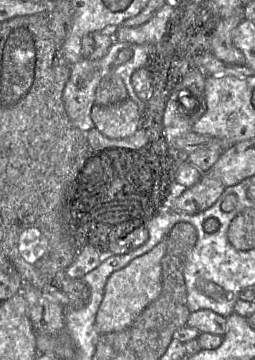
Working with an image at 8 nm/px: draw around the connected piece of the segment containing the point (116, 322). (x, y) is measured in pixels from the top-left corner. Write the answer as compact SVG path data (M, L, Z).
M164 238L152 250L110 275L96 315L95 323L101 335L126 329L146 306L159 297L162 290L161 262L165 253L166 240Z

